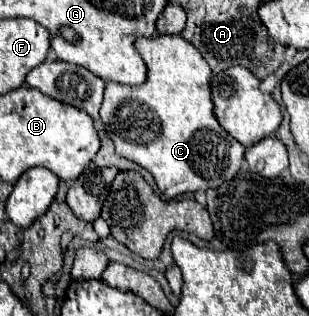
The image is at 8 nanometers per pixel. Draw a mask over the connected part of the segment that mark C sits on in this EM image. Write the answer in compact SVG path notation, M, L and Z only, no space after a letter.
M156 36L138 38L136 50L148 66L148 80L140 86L122 86L118 82L108 82L104 92L104 104L100 108L100 118L112 138L116 152L140 166L144 166L154 178L160 192L166 198L176 198L186 192L218 188L224 180L236 176L244 162L244 146L234 140L214 116L210 76L212 70L204 56L188 44L182 36Z

